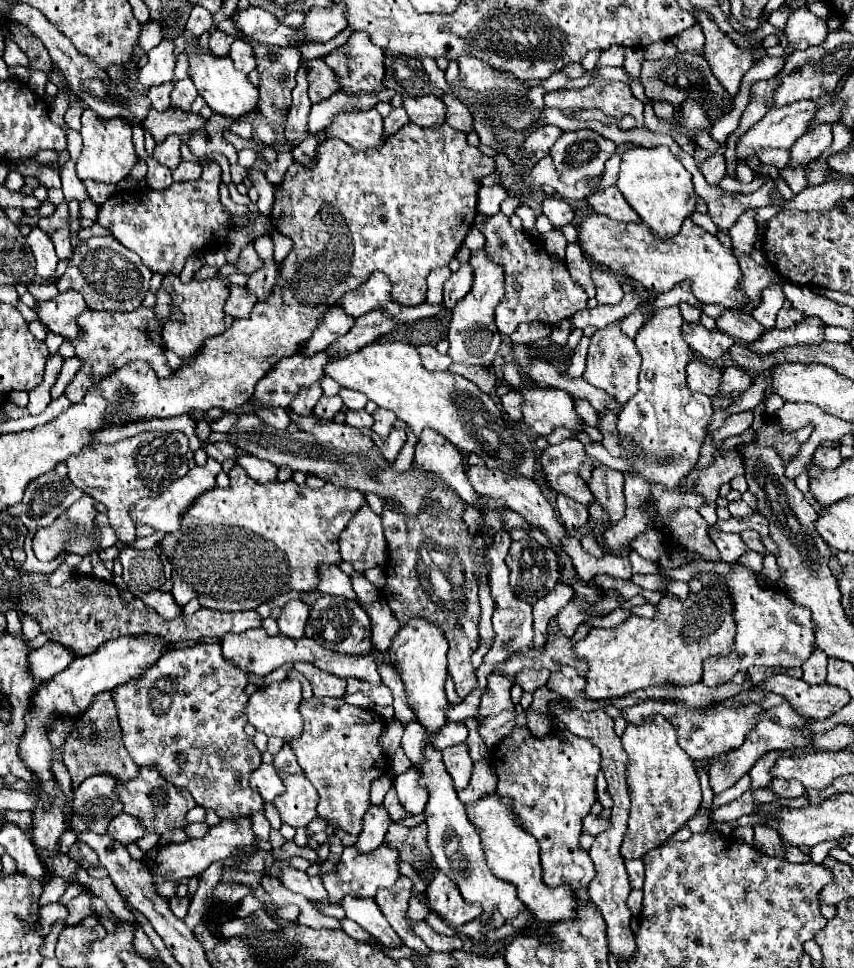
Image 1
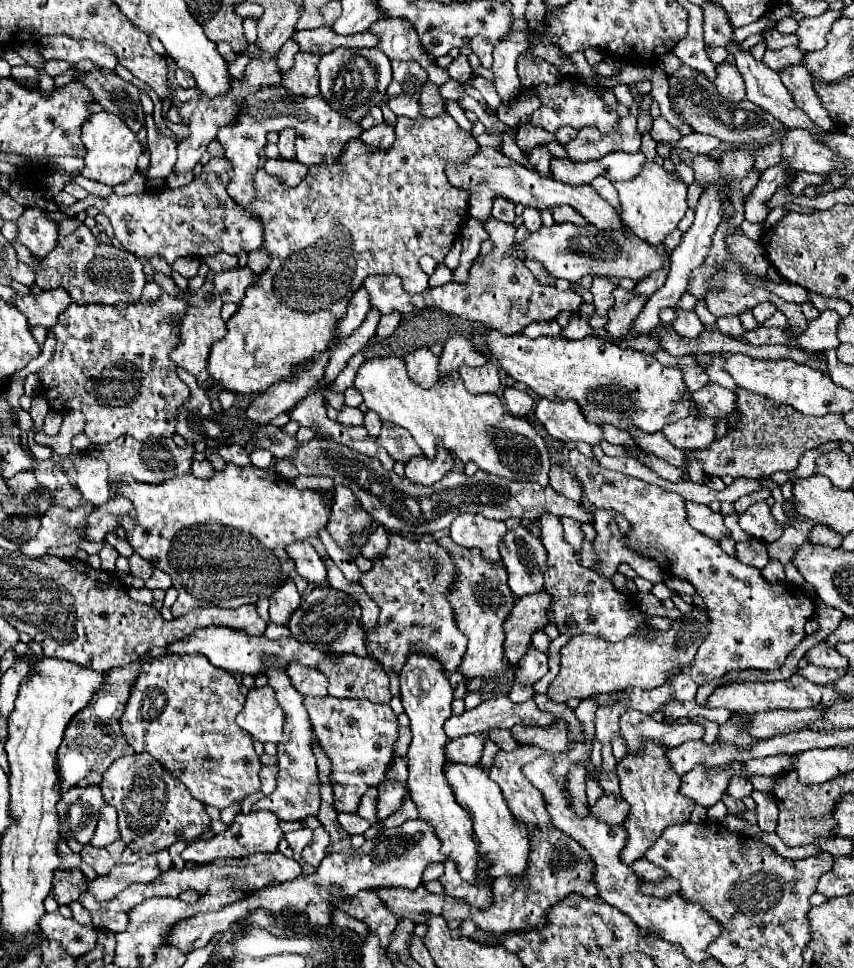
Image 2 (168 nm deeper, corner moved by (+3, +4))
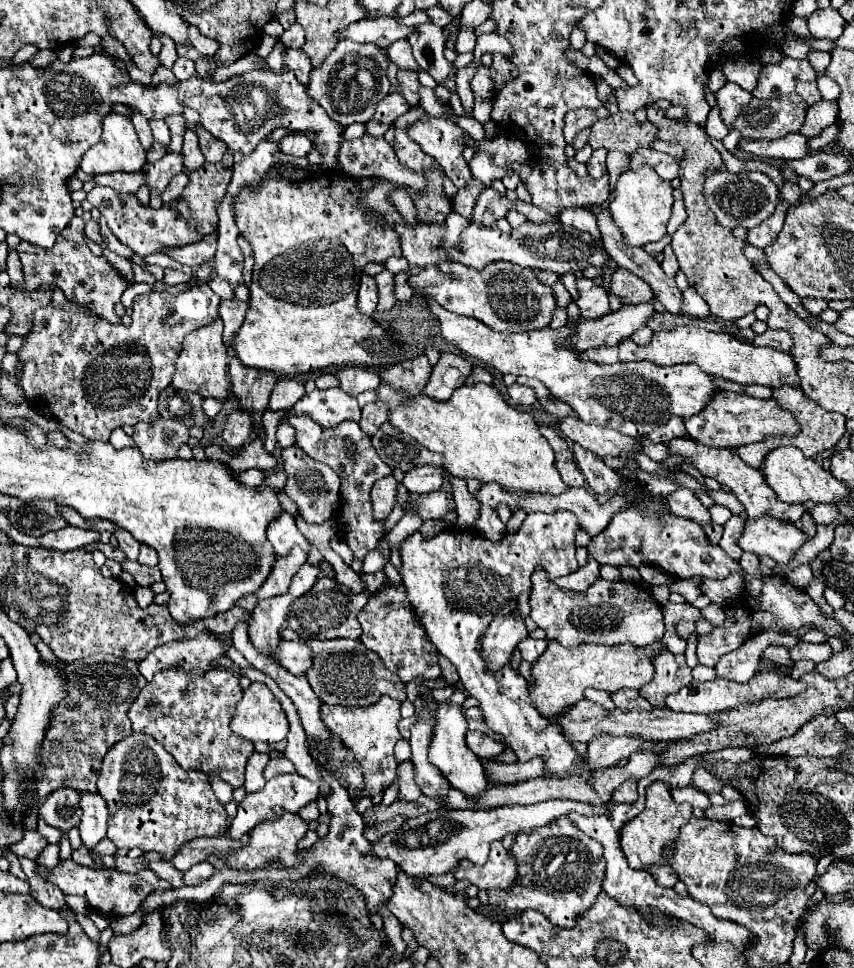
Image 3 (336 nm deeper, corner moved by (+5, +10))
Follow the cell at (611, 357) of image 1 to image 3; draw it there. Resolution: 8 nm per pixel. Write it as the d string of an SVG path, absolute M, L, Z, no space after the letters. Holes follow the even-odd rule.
M618 268L614 272L610 292L616 294L618 298L622 298L624 304L640 304L640 302L648 302L654 298L650 284L640 280L638 276L632 276L632 272L628 272L624 268Z

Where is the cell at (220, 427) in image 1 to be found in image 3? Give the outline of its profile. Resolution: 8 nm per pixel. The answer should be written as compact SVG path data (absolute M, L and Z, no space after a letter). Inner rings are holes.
M206 282L196 284L196 286L188 288L186 292L180 292L178 296L172 296L172 294L168 294L168 292L142 294L142 296L136 296L136 298L134 298L134 304L132 304L132 324L130 324L130 326L124 326L124 324L114 326L114 324L106 322L104 318L100 318L100 316L96 316L96 314L86 314L86 312L76 314L76 312L56 310L52 304L46 306L46 308L40 308L40 310L34 312L32 332L28 332L28 334L24 336L24 346L16 352L16 356L20 358L20 364L18 364L18 372L20 372L20 376L18 376L18 386L22 388L24 398L26 398L26 402L28 402L32 408L40 410L42 414L54 416L60 424L64 424L66 428L82 434L82 436L88 438L88 440L94 440L94 438L96 438L96 440L100 440L100 438L106 440L114 428L122 428L122 426L126 426L126 424L134 426L134 424L138 424L140 420L142 420L142 422L150 422L150 420L158 418L158 410L156 410L156 408L158 408L158 394L160 394L160 390L164 390L164 388L170 384L170 380L172 380L174 362L176 362L176 356L180 354L184 336L190 334L190 332L194 332L194 330L198 330L198 328L204 328L204 326L208 326L212 320L216 320L216 318L218 318L218 306L220 306L220 302L222 302L222 298L220 298L218 294L214 294L212 288L210 288Z

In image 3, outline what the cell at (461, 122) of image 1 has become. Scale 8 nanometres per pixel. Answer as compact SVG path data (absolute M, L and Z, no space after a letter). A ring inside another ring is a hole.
M398 70L398 86L400 86L400 94L406 96L406 102L410 106L418 106L418 72L414 70Z

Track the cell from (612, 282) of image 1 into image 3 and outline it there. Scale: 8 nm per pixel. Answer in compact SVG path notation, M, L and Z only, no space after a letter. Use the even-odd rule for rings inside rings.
M578 278L576 288L578 288L578 298L574 300L574 304L578 306L582 318L600 318L610 312L606 288L596 286L590 278Z

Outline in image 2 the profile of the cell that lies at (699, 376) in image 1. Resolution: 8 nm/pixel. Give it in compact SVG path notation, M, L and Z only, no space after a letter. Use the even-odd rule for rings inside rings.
M708 382L706 386L702 386L692 394L692 400L696 402L700 416L710 416L714 420L726 416L730 422L730 414L736 410L736 394L716 382Z

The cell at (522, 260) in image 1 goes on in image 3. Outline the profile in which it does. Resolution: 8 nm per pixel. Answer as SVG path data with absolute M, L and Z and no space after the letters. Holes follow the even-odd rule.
M438 262L420 270L420 274L408 280L416 296L434 298L446 310L476 318L488 324L496 332L528 332L534 328L546 328L556 308L556 298L550 286L536 280L534 270L520 268L512 262L492 262L484 270L466 268L456 262Z

